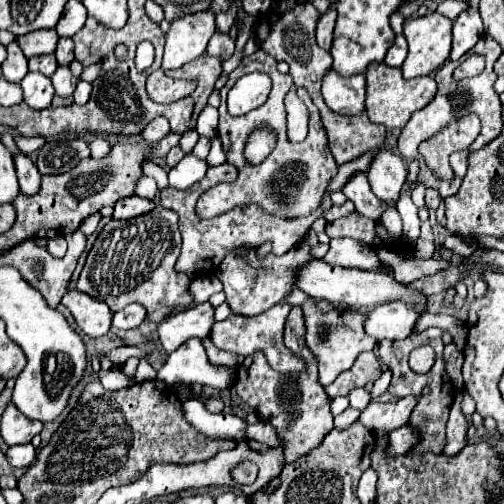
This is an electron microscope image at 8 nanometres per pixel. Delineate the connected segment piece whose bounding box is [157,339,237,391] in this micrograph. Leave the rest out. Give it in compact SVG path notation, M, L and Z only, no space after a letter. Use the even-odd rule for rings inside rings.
M199 339L185 341L173 351L167 363L157 371L157 379L163 383L185 383L185 385L209 385L219 391L229 389L237 367L213 365Z

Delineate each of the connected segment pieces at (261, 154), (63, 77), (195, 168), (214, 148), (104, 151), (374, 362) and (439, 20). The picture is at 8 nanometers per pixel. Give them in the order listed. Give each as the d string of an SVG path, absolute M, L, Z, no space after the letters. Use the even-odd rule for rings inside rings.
M267 127L251 131L245 147L245 159L249 165L259 165L275 149L275 133Z
M59 67L55 71L55 75L51 77L51 81L55 87L55 95L59 95L59 97L71 97L73 95L77 79L71 75L69 67Z
M187 155L179 165L169 169L169 187L175 189L189 189L197 181L205 177L207 163L203 159L197 159L195 155Z
M213 137L213 141L211 141L211 151L209 151L209 155L207 155L205 161L207 161L209 165L221 165L221 163L225 163L225 153L223 153L221 141L219 141L217 137Z
M91 141L89 147L91 147L91 157L95 157L95 159L103 159L111 151L111 145L107 141Z
M365 351L361 353L353 367L349 371L343 371L329 387L325 387L327 395L331 399L339 397L339 395L349 395L349 391L357 389L357 387L365 387L367 383L375 383L381 377L381 361L373 351Z
M439 13L407 17L403 35L409 43L407 59L401 65L405 79L433 73L451 53L451 21Z

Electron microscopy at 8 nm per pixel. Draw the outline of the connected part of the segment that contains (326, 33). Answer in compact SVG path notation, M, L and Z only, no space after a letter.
M329 7L329 11L323 13L321 19L319 19L319 23L317 23L317 43L325 51L329 51L331 49L331 43L333 43L335 19L337 19L337 11L333 7Z

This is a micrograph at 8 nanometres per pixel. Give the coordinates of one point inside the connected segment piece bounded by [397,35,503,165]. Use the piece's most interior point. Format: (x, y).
(454, 99)

